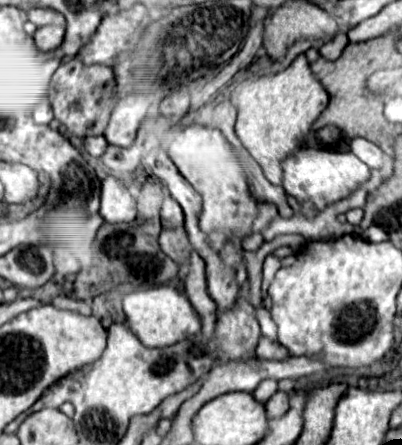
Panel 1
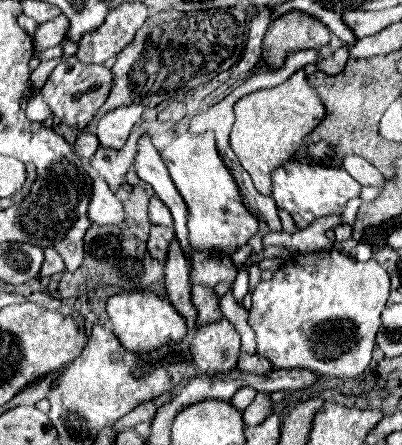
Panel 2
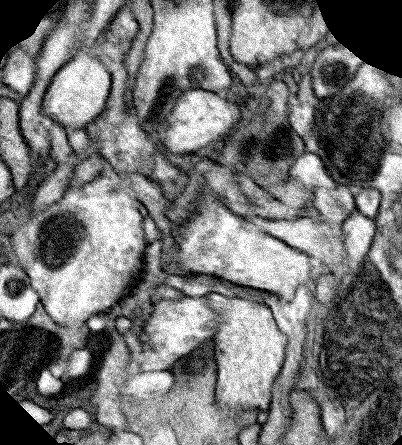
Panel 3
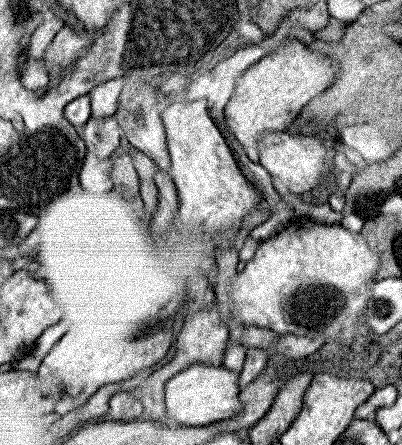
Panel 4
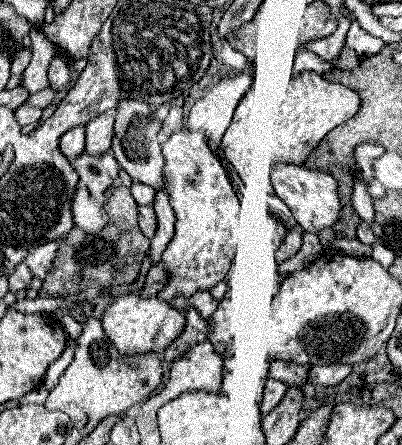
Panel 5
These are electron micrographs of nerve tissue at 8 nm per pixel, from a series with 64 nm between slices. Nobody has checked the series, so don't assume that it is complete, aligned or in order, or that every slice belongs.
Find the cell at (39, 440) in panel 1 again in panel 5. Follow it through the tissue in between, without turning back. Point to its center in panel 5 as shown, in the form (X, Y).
(25, 430)

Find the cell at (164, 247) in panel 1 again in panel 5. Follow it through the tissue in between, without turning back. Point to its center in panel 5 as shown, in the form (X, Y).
(148, 219)

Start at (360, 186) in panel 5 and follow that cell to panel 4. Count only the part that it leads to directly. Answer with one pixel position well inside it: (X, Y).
(345, 170)

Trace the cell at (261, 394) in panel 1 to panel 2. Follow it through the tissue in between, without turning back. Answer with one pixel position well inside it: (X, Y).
(242, 400)

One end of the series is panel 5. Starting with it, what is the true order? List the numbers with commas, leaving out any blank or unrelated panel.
5, 4, 3, 2, 1

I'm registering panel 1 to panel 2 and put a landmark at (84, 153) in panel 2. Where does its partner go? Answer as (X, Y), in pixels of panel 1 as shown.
(91, 153)

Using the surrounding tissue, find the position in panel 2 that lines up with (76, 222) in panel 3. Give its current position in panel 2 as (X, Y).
(303, 337)

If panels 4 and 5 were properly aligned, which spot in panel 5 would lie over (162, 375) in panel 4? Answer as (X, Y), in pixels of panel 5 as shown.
(155, 405)

